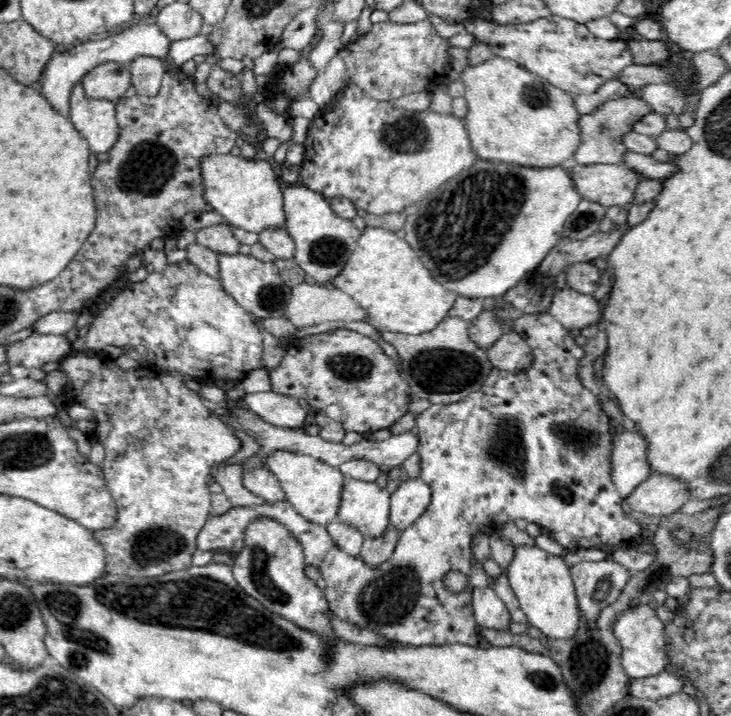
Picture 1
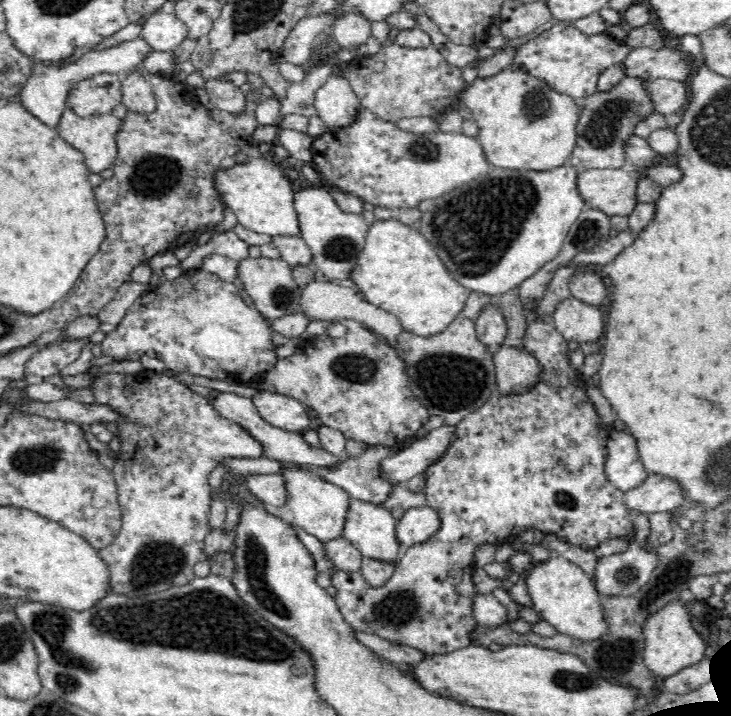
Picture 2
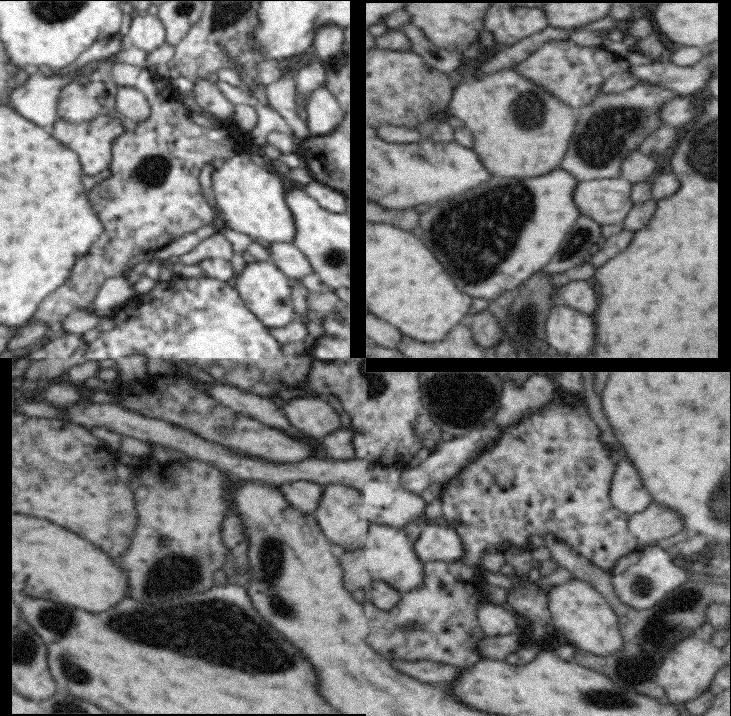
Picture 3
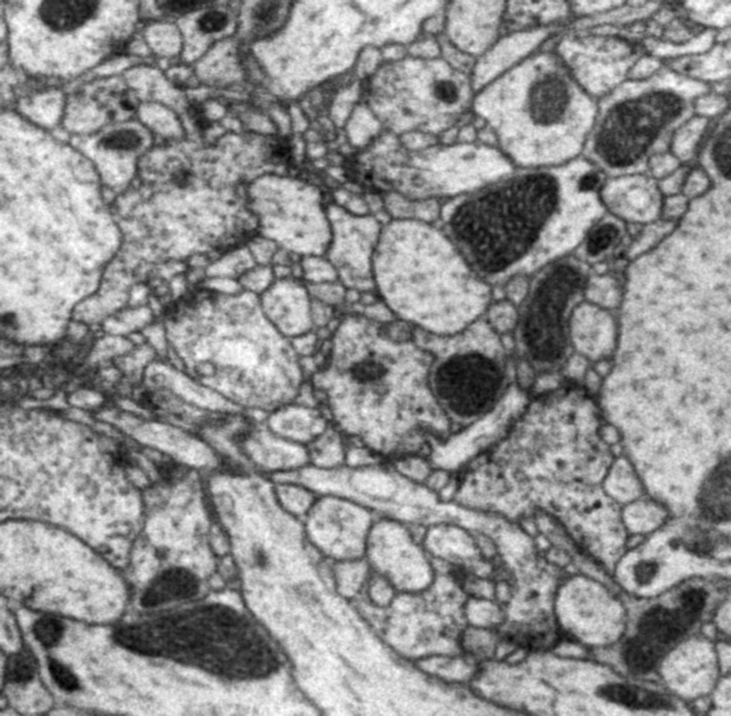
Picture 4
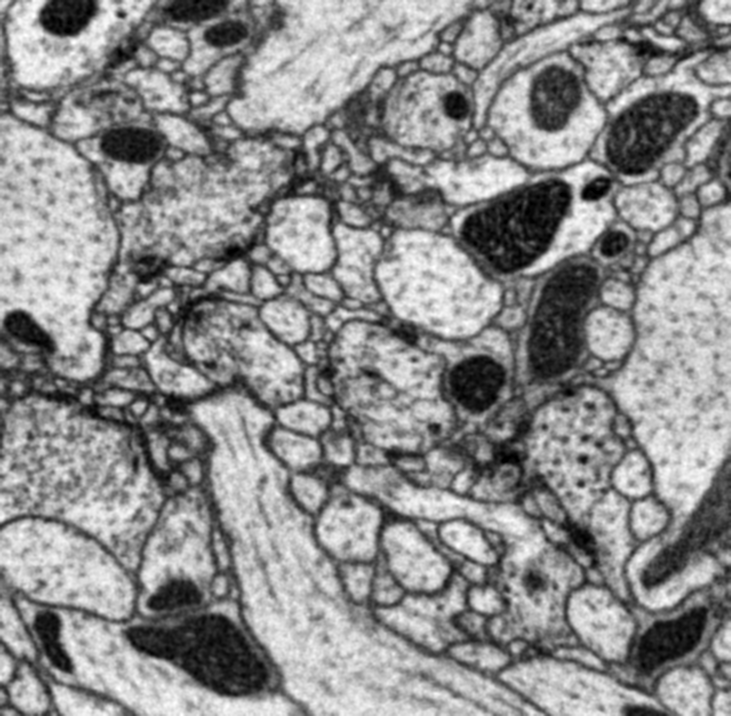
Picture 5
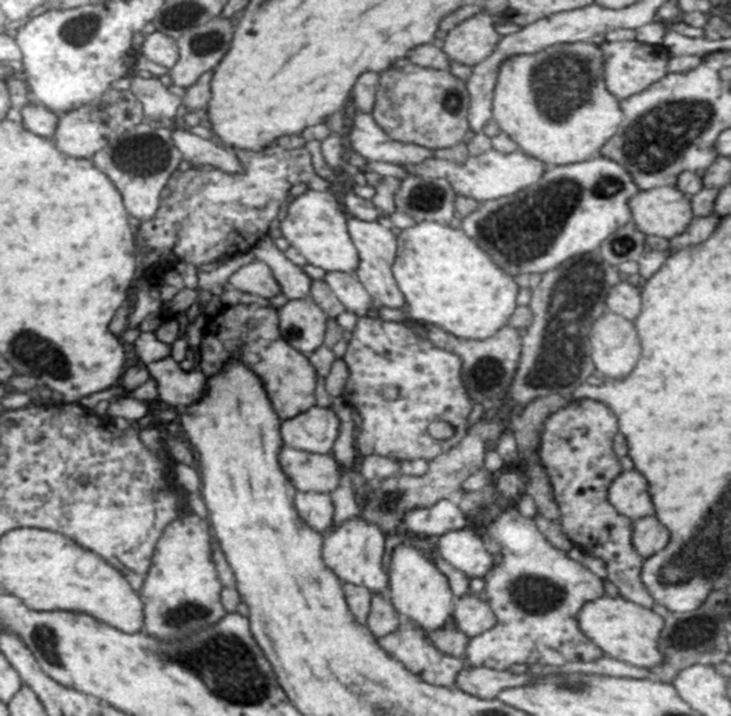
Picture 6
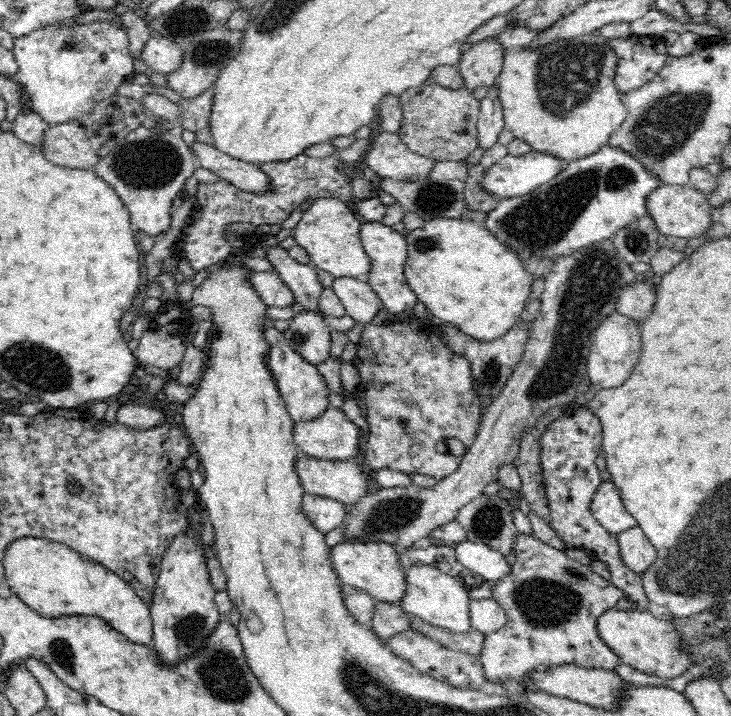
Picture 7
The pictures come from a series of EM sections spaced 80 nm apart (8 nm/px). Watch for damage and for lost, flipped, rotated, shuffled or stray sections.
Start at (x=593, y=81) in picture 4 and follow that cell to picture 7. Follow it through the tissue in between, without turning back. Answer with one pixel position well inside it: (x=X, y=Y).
(x=637, y=58)

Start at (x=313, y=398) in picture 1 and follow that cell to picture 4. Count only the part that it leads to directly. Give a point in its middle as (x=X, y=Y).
(x=396, y=424)

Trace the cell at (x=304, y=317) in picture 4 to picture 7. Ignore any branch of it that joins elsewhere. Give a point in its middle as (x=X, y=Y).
(x=310, y=335)

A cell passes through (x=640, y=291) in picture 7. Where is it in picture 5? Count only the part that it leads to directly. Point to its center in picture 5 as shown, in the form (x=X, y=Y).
(x=614, y=293)

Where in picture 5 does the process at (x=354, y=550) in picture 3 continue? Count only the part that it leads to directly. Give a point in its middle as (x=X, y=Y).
(x=357, y=578)

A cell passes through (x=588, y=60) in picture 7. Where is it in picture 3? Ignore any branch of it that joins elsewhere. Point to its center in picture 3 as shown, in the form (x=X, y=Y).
(x=520, y=130)

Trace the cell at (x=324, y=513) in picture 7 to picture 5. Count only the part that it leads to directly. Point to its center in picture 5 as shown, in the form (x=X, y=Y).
(x=311, y=492)

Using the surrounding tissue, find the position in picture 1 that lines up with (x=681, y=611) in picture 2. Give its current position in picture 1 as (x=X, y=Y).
(x=663, y=623)

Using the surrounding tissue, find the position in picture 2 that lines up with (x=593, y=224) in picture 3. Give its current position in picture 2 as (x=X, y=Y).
(x=610, y=218)

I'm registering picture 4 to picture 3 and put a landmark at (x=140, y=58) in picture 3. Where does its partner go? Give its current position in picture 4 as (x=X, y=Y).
(x=155, y=62)

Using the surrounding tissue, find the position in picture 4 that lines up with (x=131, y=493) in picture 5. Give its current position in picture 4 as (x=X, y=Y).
(x=125, y=501)

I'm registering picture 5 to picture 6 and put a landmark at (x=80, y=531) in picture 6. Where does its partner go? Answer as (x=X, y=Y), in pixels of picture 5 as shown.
(x=87, y=525)

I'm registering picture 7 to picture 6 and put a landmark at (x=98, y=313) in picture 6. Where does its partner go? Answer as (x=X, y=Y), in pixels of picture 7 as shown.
(x=94, y=316)

